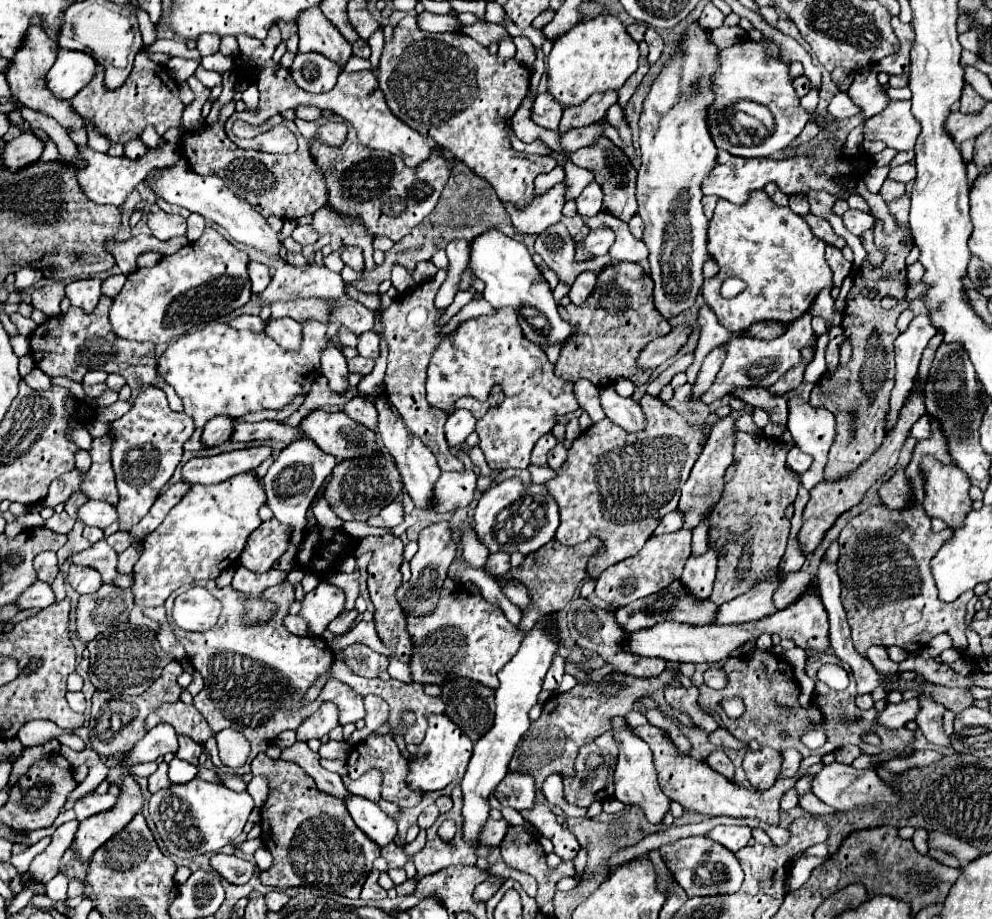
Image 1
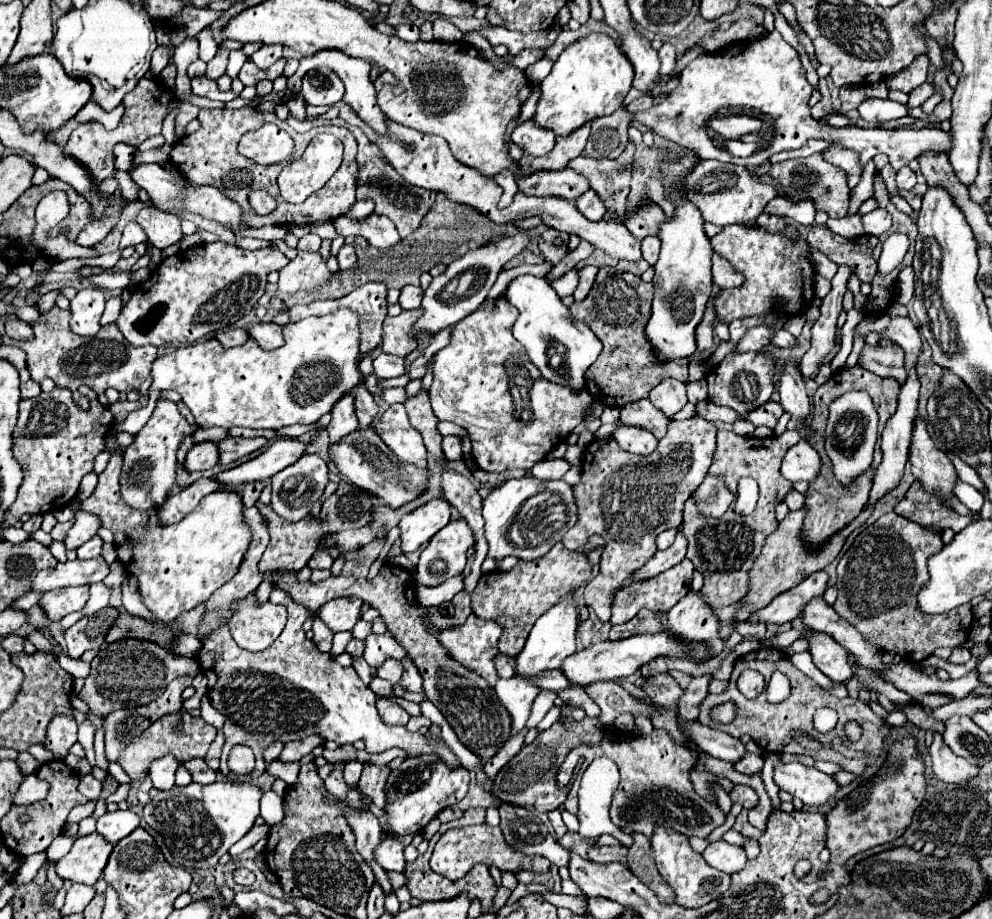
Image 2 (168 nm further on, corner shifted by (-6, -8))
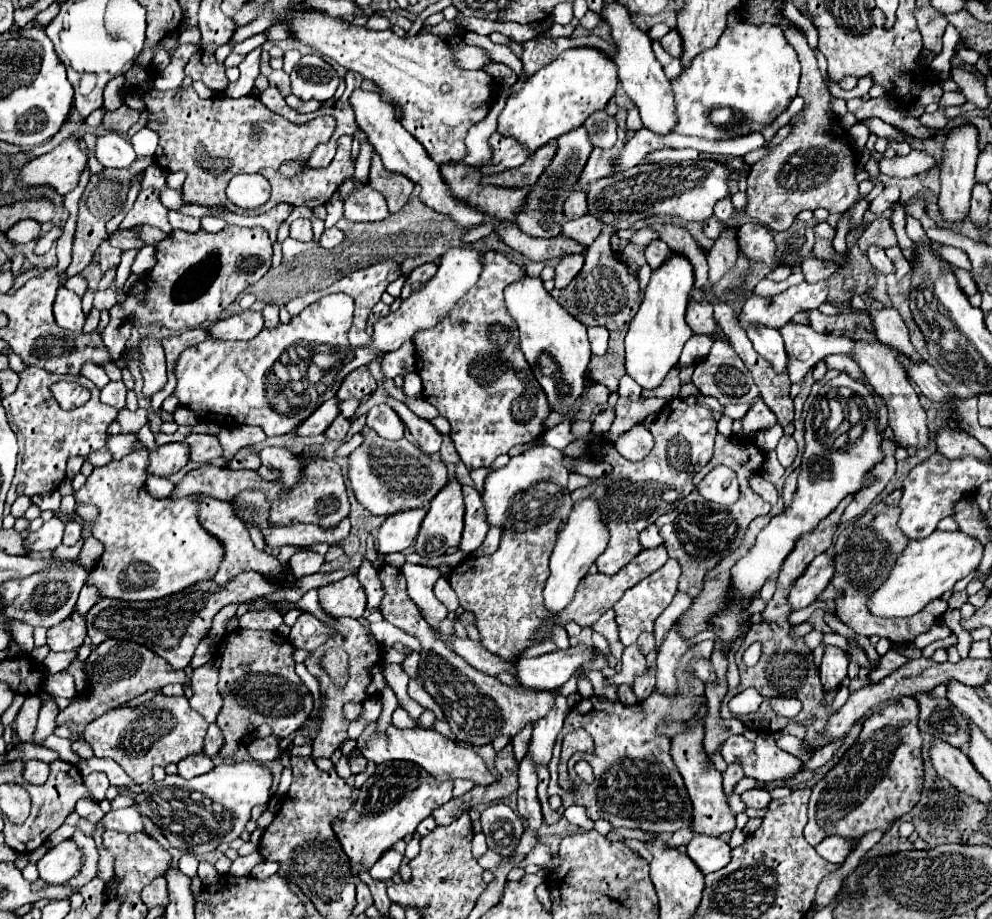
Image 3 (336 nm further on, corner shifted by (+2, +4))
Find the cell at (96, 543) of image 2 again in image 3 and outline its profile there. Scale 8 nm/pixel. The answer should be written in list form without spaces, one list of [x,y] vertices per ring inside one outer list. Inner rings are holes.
[[[68,522],[68,524],[66,524],[66,530],[64,530],[64,544],[66,544],[66,546],[76,544],[76,542],[80,540],[80,530],[82,530],[80,524]]]

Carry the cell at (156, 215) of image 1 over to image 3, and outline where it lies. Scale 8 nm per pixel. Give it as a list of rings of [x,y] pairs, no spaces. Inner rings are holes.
[[[144,188],[140,190],[132,210],[126,214],[126,218],[122,220],[122,228],[132,228],[138,224],[148,224],[154,228],[160,228],[162,232],[172,232],[172,226],[168,224],[166,218],[168,210],[162,206],[158,190],[154,188]]]

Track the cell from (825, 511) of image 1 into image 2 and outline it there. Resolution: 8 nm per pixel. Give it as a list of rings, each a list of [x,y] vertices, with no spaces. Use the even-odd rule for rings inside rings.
[[[866,506],[848,526],[844,526],[844,530],[840,530],[840,534],[836,534],[836,538],[828,538],[828,546],[824,546],[824,550],[820,550],[820,554],[808,554],[808,550],[804,550],[804,546],[800,546],[800,526],[804,522],[804,514],[808,514],[808,510],[796,510],[796,512],[790,512],[782,522],[780,526],[776,528],[774,534],[770,534],[766,538],[766,544],[762,548],[762,554],[758,556],[754,568],[750,570],[750,592],[746,594],[746,604],[744,608],[736,614],[736,620],[746,620],[750,616],[750,612],[766,606],[776,594],[780,592],[786,592],[790,590],[792,586],[800,584],[804,578],[808,578],[812,572],[818,572],[818,570],[824,570],[836,556],[838,552],[842,550],[844,546],[844,540],[848,538],[848,534],[862,526],[868,516],[872,514],[874,506]]]

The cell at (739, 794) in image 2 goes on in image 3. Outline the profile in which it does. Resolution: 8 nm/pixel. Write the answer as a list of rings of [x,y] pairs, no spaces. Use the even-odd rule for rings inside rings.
[[[748,790],[748,792],[742,794],[742,800],[748,808],[762,810],[770,804],[770,792],[768,790]]]

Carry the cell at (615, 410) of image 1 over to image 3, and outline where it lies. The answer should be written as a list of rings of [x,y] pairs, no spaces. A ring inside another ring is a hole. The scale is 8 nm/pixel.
[[[642,424],[642,426],[634,426],[632,430],[624,432],[618,440],[616,440],[616,450],[628,458],[630,462],[640,462],[644,460],[650,450],[654,446],[654,440],[652,440],[652,434],[648,432],[648,428]]]

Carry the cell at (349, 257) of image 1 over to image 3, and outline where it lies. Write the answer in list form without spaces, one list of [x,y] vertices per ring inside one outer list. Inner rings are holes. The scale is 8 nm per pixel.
[[[336,226],[334,228],[326,228],[320,236],[320,246],[330,250],[330,248],[336,248],[340,242],[344,240],[344,232],[340,232]]]

